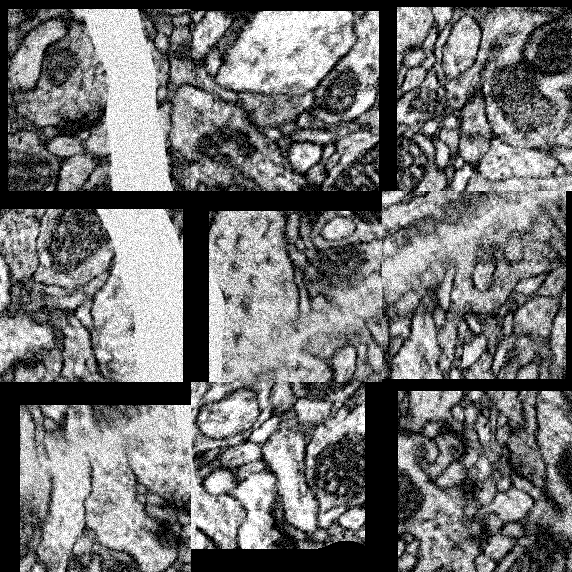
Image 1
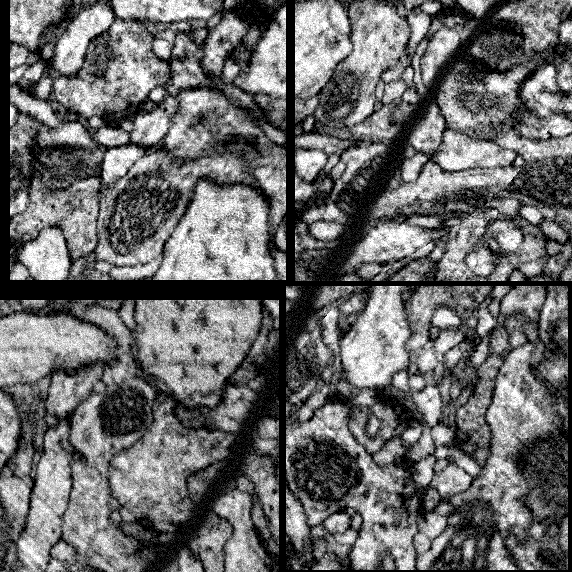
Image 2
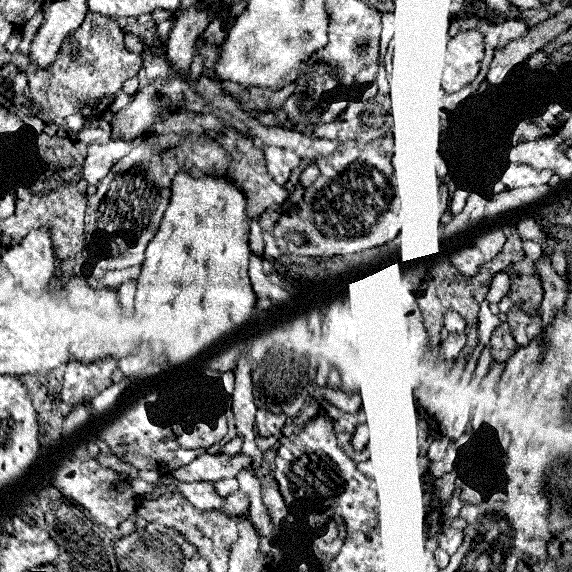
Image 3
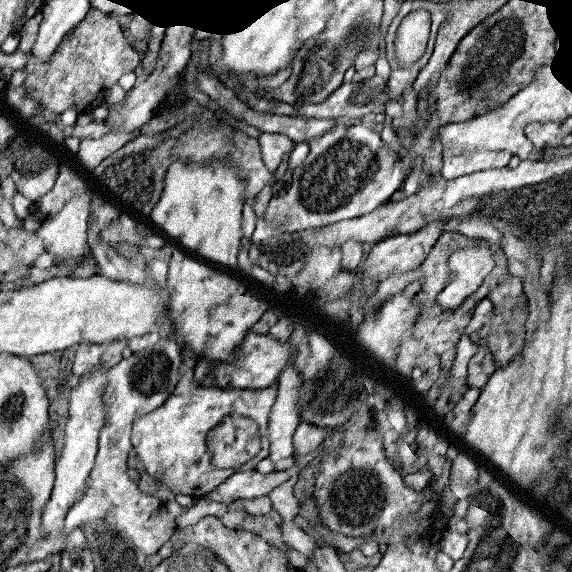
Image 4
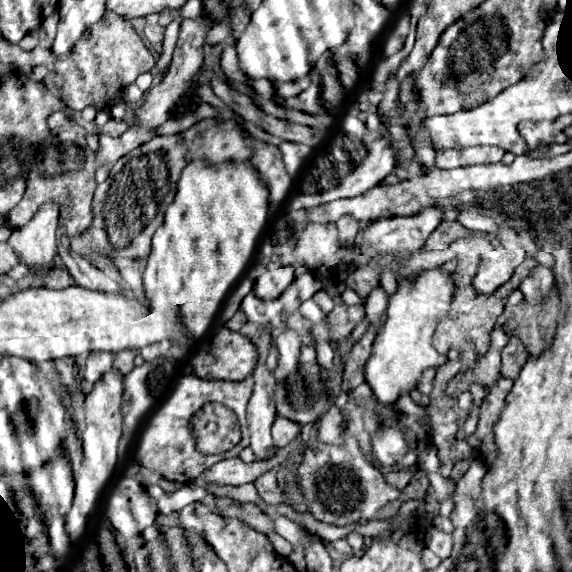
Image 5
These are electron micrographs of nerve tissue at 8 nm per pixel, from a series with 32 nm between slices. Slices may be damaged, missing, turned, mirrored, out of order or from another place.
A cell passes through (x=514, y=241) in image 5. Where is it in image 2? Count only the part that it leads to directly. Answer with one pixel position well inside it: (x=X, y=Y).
(x=554, y=231)

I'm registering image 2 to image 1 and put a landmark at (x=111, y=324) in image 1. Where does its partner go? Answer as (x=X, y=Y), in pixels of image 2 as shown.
(x=153, y=327)

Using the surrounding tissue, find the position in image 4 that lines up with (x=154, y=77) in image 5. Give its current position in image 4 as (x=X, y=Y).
(x=139, y=75)

